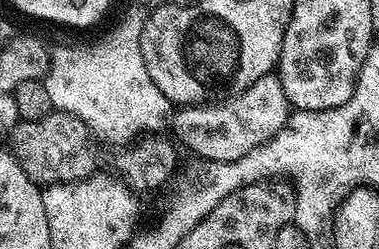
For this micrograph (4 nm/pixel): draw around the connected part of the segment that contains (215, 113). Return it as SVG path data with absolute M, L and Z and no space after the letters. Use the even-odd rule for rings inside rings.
M274 72L260 76L254 84L246 90L237 91L231 98L234 98L231 102L214 100L209 104L193 104L175 109L168 126L174 129L173 137L177 145L183 151L191 150L194 153L191 155L198 160L240 160L240 156L248 156L252 148L260 148L272 140L286 127L292 113L288 96L284 96L284 88Z

